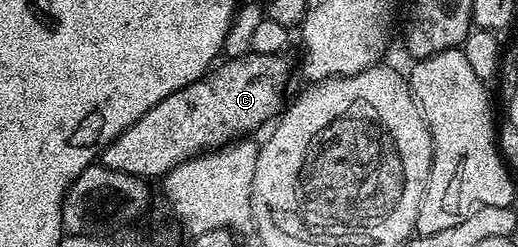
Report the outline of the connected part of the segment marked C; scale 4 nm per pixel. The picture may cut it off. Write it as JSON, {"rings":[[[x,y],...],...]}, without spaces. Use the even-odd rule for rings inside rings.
{"rings":[[[250,52],[222,61],[208,76],[143,112],[135,124],[107,144],[100,165],[133,178],[161,180],[189,158],[252,135],[252,130],[264,122],[272,123],[282,113],[281,97],[289,82],[289,62],[285,57],[284,53],[263,56]]]}

